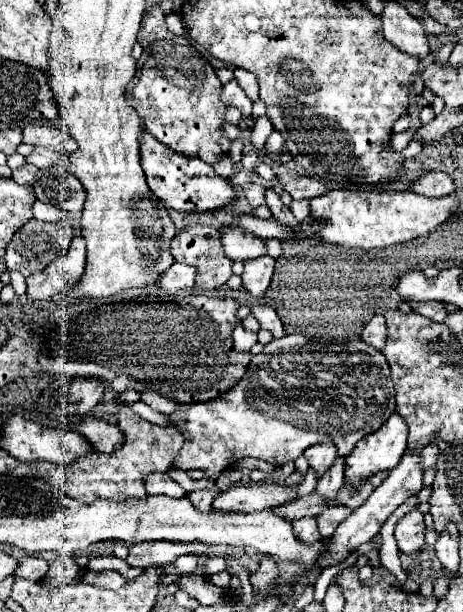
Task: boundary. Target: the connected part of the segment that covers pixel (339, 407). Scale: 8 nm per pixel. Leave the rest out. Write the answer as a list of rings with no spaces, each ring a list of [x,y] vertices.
[[[294,333],[294,335],[284,335],[284,337],[276,339],[276,341],[270,341],[270,343],[264,347],[264,351],[262,351],[260,355],[254,355],[254,357],[252,357],[246,375],[244,375],[244,377],[238,381],[238,385],[232,387],[226,395],[220,395],[218,399],[214,399],[214,401],[210,401],[210,403],[202,403],[202,405],[200,405],[200,403],[192,403],[190,407],[178,407],[176,413],[168,417],[172,423],[176,423],[176,425],[180,427],[180,433],[182,433],[184,439],[186,439],[186,443],[184,443],[184,447],[182,447],[182,451],[180,451],[180,455],[178,455],[178,459],[176,459],[176,463],[174,463],[174,467],[186,469],[186,471],[188,471],[188,469],[204,469],[208,479],[216,479],[216,477],[220,475],[220,471],[222,471],[222,469],[228,469],[232,463],[236,463],[236,459],[242,459],[242,457],[256,457],[256,459],[264,459],[264,461],[268,461],[268,463],[272,463],[272,465],[280,465],[280,463],[288,463],[288,461],[294,461],[296,457],[300,457],[306,447],[316,445],[316,443],[326,443],[328,439],[336,443],[340,455],[348,455],[348,453],[354,449],[354,445],[356,445],[364,435],[376,431],[376,429],[390,417],[390,411],[394,411],[394,407],[396,407],[396,401],[394,401],[394,387],[392,387],[392,383],[390,383],[390,367],[388,367],[388,363],[386,363],[386,357],[384,357],[380,351],[376,351],[374,347],[362,343],[362,339],[360,339],[360,343],[310,343],[310,339],[302,339],[302,337],[298,337],[296,333]]]

